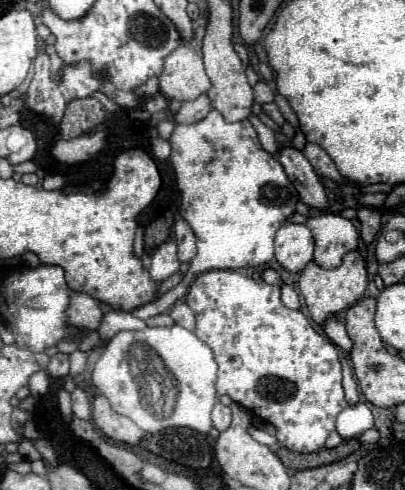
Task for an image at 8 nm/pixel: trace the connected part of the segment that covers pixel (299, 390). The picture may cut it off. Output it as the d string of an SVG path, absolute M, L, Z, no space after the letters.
M211 270L199 274L191 284L185 302L191 306L197 328L195 334L207 342L219 366L217 394L227 394L233 402L251 410L257 418L275 426L277 440L293 452L319 452L325 448L329 432L335 430L337 414L347 406L341 386L341 360L335 344L321 334L301 310L291 310L281 302L281 286L271 286L263 278L253 280L235 270Z

